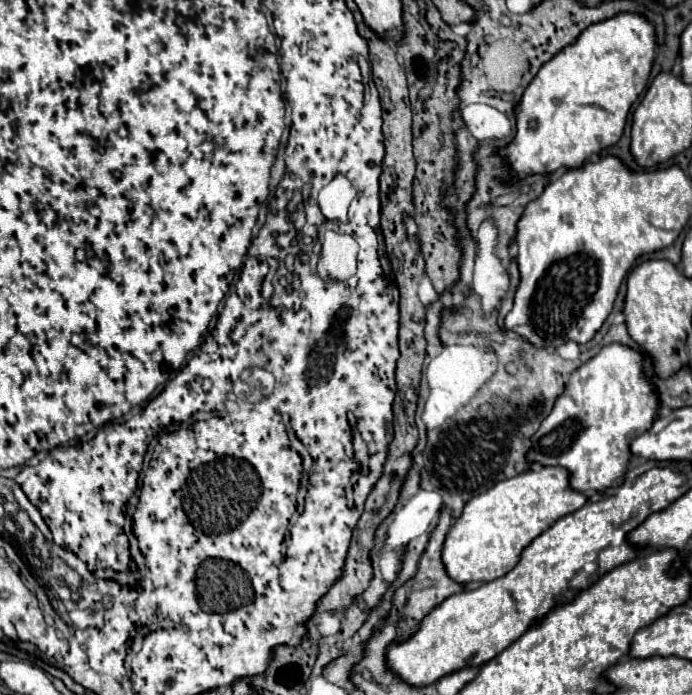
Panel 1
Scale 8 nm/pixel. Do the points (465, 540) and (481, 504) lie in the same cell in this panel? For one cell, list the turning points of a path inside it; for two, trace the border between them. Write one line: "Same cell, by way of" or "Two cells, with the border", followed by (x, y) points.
Same cell, by way of (476, 522)

